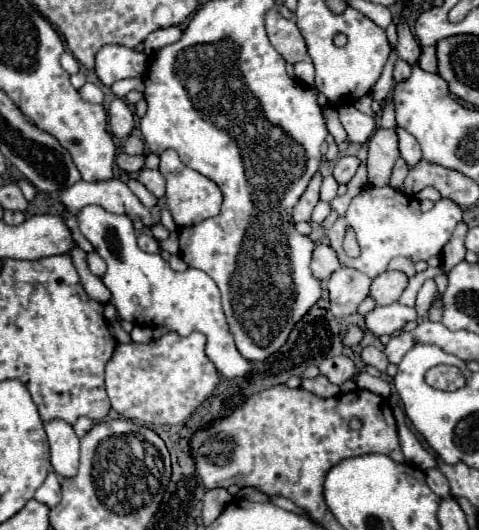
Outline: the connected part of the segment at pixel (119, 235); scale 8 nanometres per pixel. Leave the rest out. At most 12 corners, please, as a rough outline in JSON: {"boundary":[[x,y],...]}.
{"boundary":[[102,206],[78,228],[108,264],[122,320],[206,334],[220,374],[248,374],[220,290],[136,246],[128,216]]}

